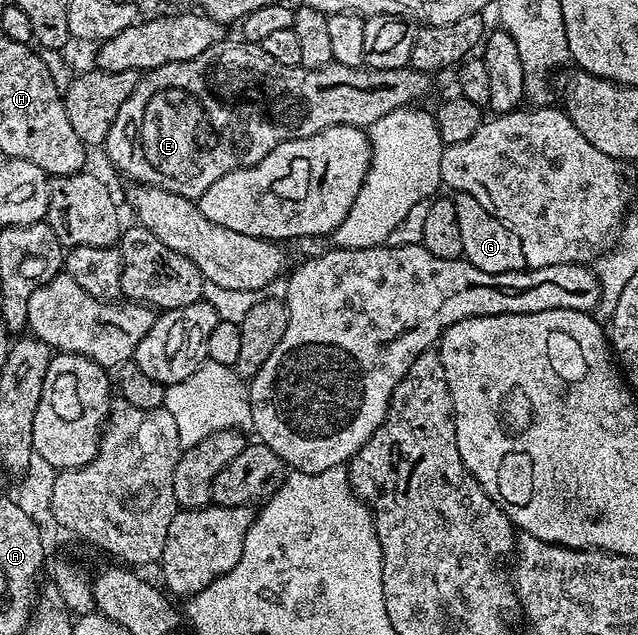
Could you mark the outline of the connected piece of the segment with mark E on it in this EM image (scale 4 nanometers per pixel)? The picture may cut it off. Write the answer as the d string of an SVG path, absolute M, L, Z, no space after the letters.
M222 38L196 58L148 69L138 79L131 98L119 108L103 145L110 162L123 175L197 202L211 182L223 178L223 174L255 166L283 142L307 138L331 126L368 129L369 125L383 118L383 114L391 114L417 102L428 90L431 80L430 73L418 72L412 66L395 70L352 68L336 62L326 68L282 66L260 44L236 39Z

